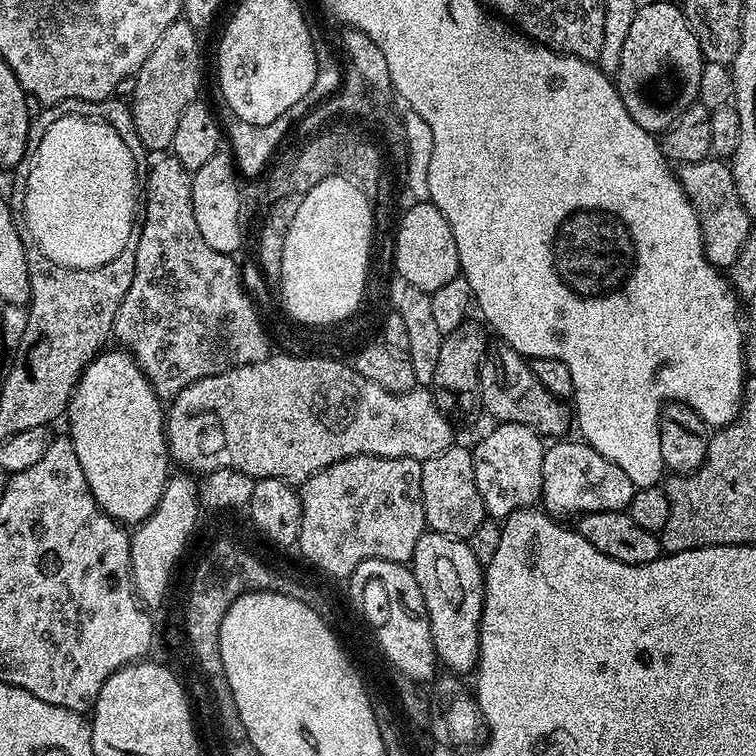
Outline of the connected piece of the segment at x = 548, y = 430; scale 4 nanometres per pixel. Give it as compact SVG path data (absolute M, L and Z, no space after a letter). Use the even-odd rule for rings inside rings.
M507 346L497 352L489 351L480 364L479 403L493 416L493 421L530 426L544 438L564 438L568 427L574 424L574 412L563 399L555 396L534 374L531 363L520 353ZM552 436L552 437L548 437Z

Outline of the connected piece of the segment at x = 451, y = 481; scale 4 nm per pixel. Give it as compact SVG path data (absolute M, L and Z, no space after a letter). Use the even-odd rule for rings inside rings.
M453 446L442 450L434 458L422 463L422 506L424 522L431 531L452 536L456 540L467 540L482 526L486 519L482 494L474 482L474 462L466 447Z

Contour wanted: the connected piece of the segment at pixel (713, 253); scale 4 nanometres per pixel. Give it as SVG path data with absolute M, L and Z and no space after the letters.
M715 158L681 164L678 168L678 179L689 202L700 215L706 258L716 268L731 269L732 263L742 254L746 238L754 226L753 217L749 216L746 206L742 206L742 198L734 186L731 167L725 161Z

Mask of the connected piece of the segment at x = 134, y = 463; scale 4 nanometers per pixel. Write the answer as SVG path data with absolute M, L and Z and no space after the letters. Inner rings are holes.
M101 351L80 375L68 403L66 435L74 446L74 454L78 454L78 466L82 466L82 474L86 474L86 482L98 507L113 520L125 526L135 526L156 509L164 493L164 485L170 479L168 437L164 430L166 408L128 351L108 351Z

